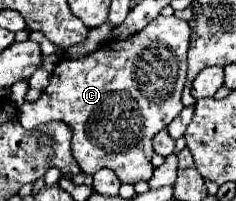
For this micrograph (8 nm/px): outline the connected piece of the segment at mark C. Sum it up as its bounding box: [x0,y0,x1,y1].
[20,17,190,183]

